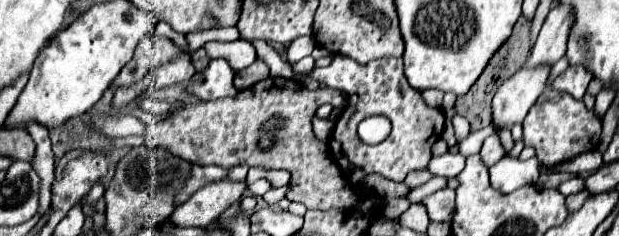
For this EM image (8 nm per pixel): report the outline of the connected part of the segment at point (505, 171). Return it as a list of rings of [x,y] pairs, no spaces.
[[[503,156],[493,168],[489,168],[489,176],[491,176],[491,186],[495,190],[499,190],[501,194],[509,194],[521,186],[535,184],[539,180],[541,160],[533,156],[523,162],[517,158]]]

